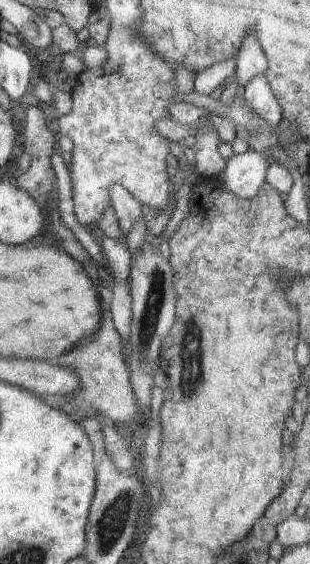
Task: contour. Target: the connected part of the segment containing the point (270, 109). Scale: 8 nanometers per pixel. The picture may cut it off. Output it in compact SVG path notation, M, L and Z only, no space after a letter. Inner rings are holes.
M257 75L245 85L245 102L271 129L284 126L282 108L265 75Z

